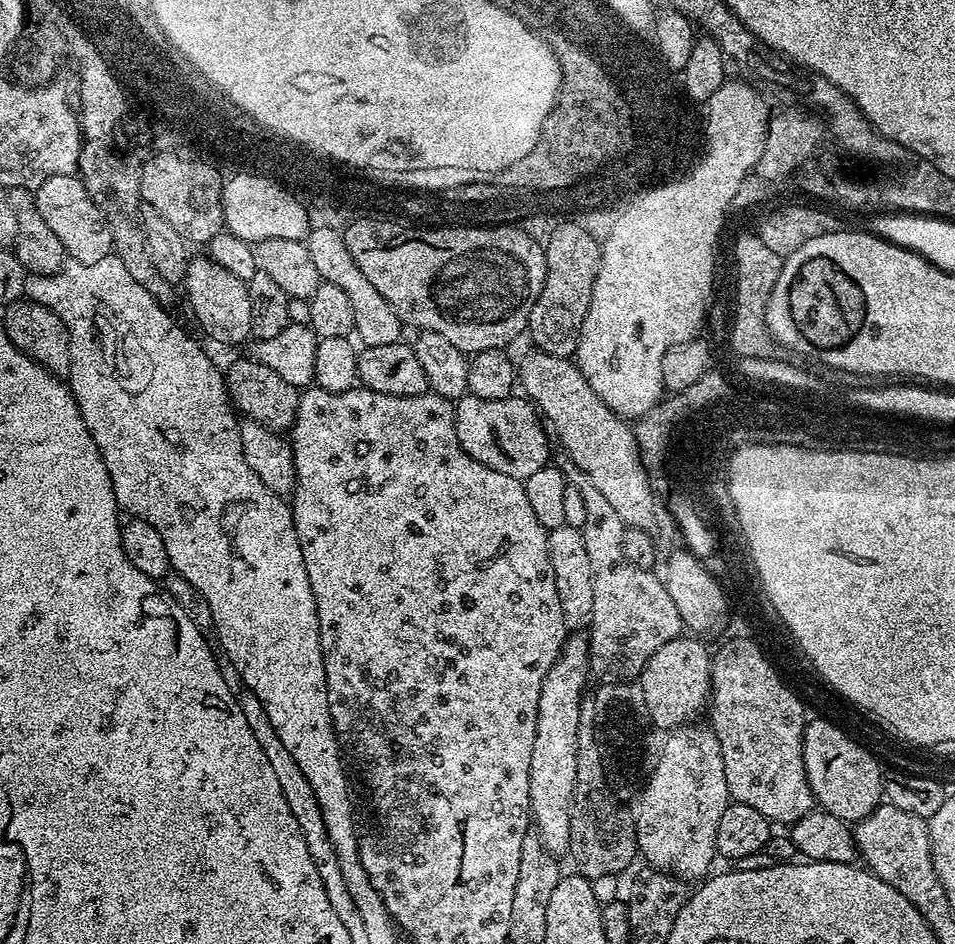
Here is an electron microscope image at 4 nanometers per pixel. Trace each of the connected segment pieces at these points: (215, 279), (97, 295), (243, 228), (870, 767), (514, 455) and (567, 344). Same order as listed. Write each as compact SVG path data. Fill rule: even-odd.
M207 255L189 259L187 272L182 281L182 288L188 291L188 304L200 323L200 328L212 340L220 344L240 344L252 336L250 326L250 294L245 281L234 278L234 274L226 274L222 266L218 266Z
M114 254L106 258L98 258L98 262L89 264L65 263L64 267L52 276L29 274L24 283L24 296L54 310L54 314L62 318L68 331L68 353L70 354L66 383L86 422L86 430L90 430L102 454L102 462L106 462L106 470L114 486L116 507L129 517L150 522L150 526L158 530L159 536L162 537L162 546L166 546L171 571L186 578L190 586L194 586L209 604L210 614L213 615L214 636L220 639L221 649L219 648L219 651L230 660L237 674L241 676L242 682L257 696L258 701L266 710L267 717L270 718L270 725L274 726L274 730L277 731L282 746L290 750L291 757L302 770L307 791L311 799L313 796L317 806L320 807L319 823L324 824L328 830L328 836L336 852L348 892L354 900L358 913L363 916L364 880L367 880L369 875L366 874L361 862L360 836L358 831L356 832L356 820L352 817L352 796L348 793L348 776L344 773L342 762L344 760L342 755L336 751L336 744L332 744L332 728L328 728L328 708L324 708L326 703L324 672L321 672L320 668L320 644L316 644L316 616L312 616L312 596L308 596L310 578L306 578L306 566L302 562L302 546L298 546L298 534L294 530L294 518L289 501L269 490L262 482L262 478L258 478L258 474L254 474L254 470L246 466L246 458L242 458L240 425L237 413L228 399L225 373L221 369L220 372L216 369L215 362L200 349L200 344L194 337L187 336L172 321L173 313L158 302L154 302L154 298L150 298L150 294L146 294L146 290L142 290L142 286L134 282L134 277L128 273L126 266L122 266L122 258ZM300 724L324 724L324 736L300 736Z
M241 178L236 180L234 186L230 186L228 223L223 227L249 242L266 238L304 240L310 231L307 209L296 206L296 200L292 200L292 196L284 196L282 189L276 188L276 184L251 178Z
M830 723L804 726L804 765L817 805L840 820L866 818L882 803L884 787L879 783L875 764Z
M465 394L455 401L454 407L458 442L482 466L522 482L550 463L545 421L527 399L516 394L493 400Z
M568 224L568 228L560 228L560 233L553 238L548 254L548 284L542 286L542 294L538 294L534 310L530 310L526 329L539 351L555 356L575 357L582 322L586 318L590 294L594 290L594 278L598 276L598 256L592 239L584 236L579 228L572 228L572 224Z

